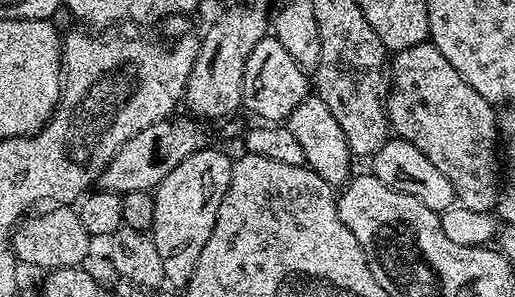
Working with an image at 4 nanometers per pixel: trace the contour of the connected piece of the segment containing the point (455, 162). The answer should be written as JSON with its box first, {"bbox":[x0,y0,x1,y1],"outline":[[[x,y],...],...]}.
{"bbox":[387,40,499,213],"outline":[[[426,40],[406,50],[398,50],[391,58],[391,89],[387,95],[387,113],[392,133],[407,140],[451,180],[456,201],[473,212],[490,213],[497,205],[499,193],[499,114],[494,103],[488,102],[455,68],[447,56]]]}

